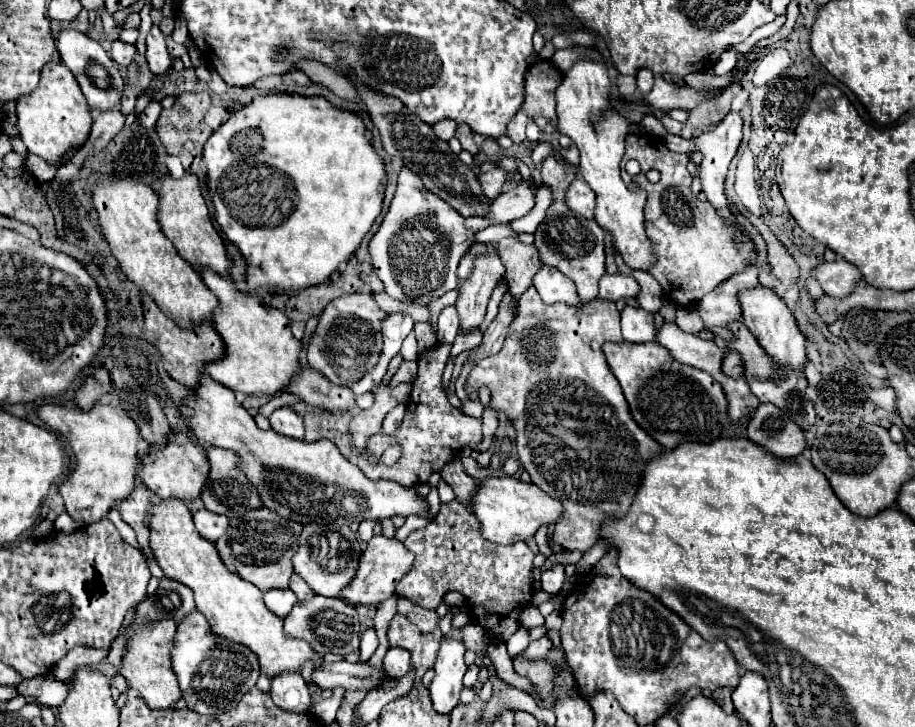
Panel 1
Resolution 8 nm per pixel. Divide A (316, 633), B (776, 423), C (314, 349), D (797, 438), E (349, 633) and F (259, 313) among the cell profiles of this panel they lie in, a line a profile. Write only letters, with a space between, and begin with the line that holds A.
A E
B D
C
F

